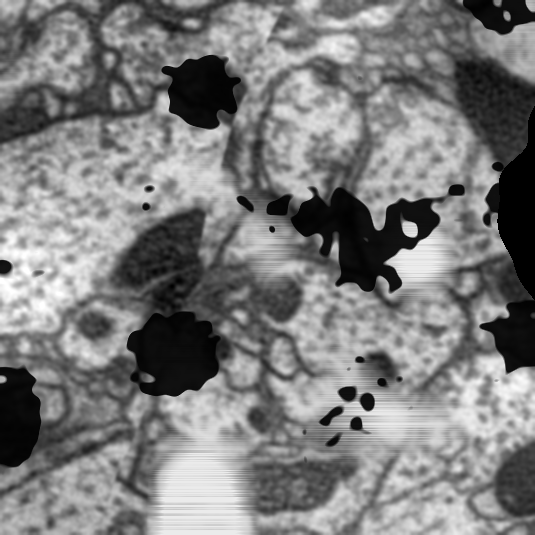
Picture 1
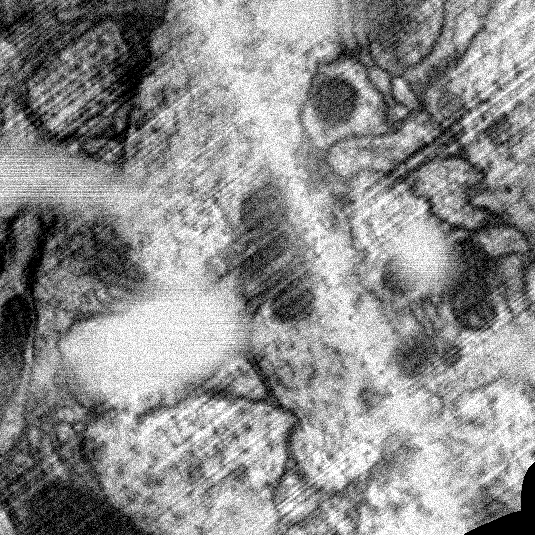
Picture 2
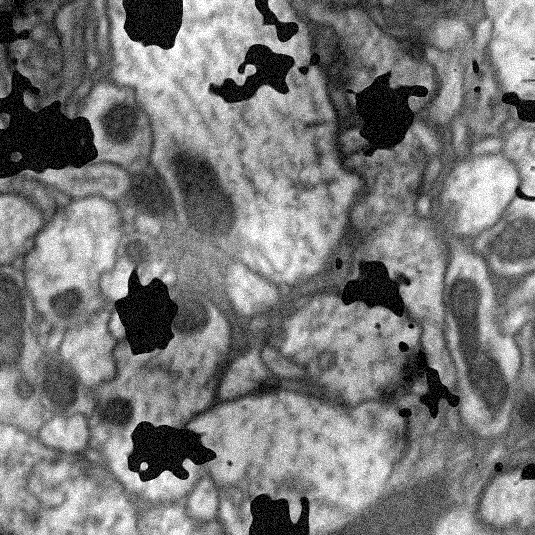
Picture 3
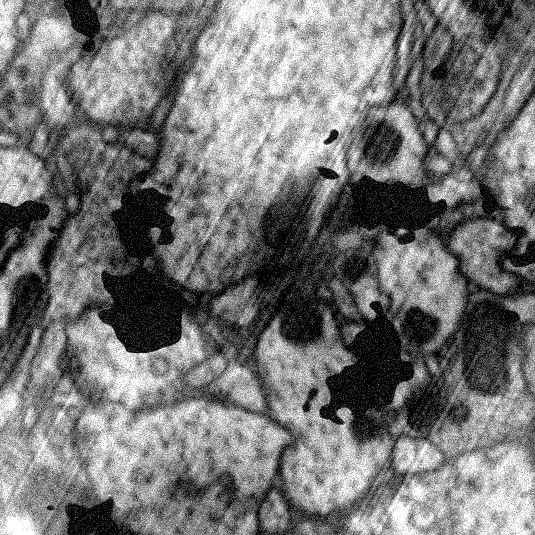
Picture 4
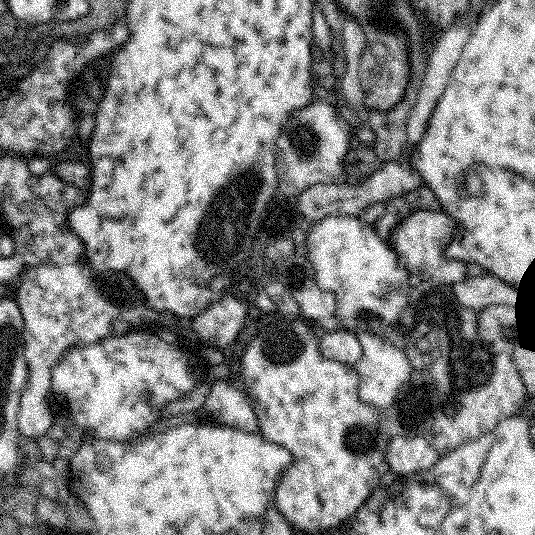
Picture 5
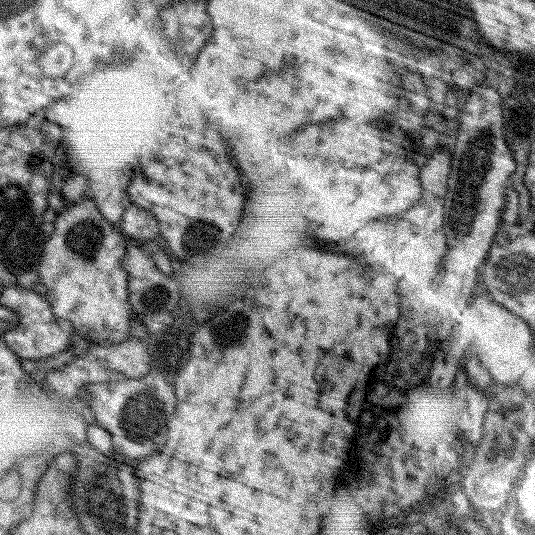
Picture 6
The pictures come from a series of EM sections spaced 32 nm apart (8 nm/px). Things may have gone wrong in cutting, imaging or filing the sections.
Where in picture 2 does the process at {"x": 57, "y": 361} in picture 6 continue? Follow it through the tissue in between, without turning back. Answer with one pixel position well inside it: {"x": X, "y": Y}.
{"x": 446, "y": 147}

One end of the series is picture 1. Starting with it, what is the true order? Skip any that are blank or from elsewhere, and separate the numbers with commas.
1, 5, 3, 4, 2, 6

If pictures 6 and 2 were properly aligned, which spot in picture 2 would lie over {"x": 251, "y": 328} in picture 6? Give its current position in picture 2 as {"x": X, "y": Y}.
{"x": 239, "y": 211}

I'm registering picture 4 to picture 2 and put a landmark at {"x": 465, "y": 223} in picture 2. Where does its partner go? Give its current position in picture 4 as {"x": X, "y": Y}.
{"x": 491, "y": 285}

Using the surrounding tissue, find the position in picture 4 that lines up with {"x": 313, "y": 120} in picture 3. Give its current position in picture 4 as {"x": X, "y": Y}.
{"x": 188, "y": 126}

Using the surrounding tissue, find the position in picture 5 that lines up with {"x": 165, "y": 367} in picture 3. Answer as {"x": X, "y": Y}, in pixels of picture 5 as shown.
{"x": 307, "y": 395}

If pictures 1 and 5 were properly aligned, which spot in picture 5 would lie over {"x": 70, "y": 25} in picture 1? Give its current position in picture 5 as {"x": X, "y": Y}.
{"x": 2, "y": 127}

